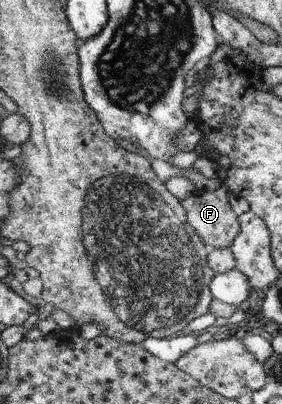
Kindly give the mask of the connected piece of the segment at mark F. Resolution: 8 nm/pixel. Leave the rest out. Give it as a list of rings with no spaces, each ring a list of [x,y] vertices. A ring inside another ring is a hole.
[[[222,185],[215,191],[194,191],[181,202],[189,225],[209,250],[230,248],[240,233],[239,217],[228,203],[230,193]]]

